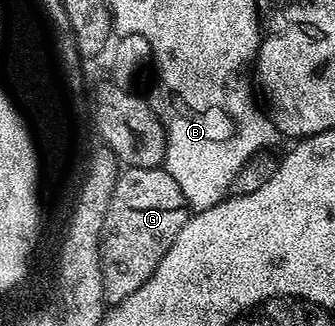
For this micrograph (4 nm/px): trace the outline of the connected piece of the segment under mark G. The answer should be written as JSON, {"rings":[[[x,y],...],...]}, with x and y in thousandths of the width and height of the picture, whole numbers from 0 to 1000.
{"rings":[[[379,512],[355,525],[316,678],[304,693],[299,794],[304,801],[304,887],[316,933],[337,939],[406,902],[466,828],[478,791],[501,779],[525,718],[555,690],[561,623],[537,571],[490,512]]]}

